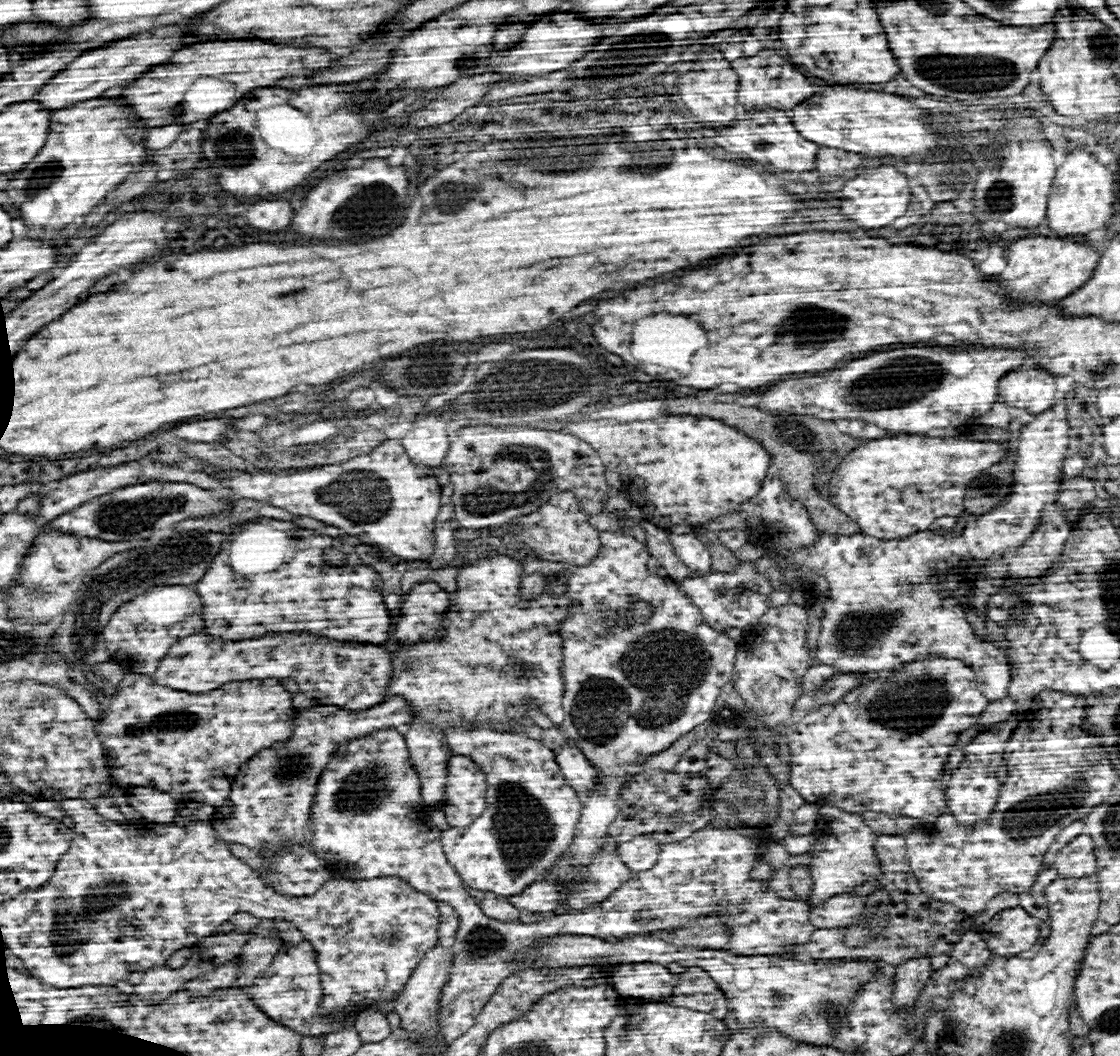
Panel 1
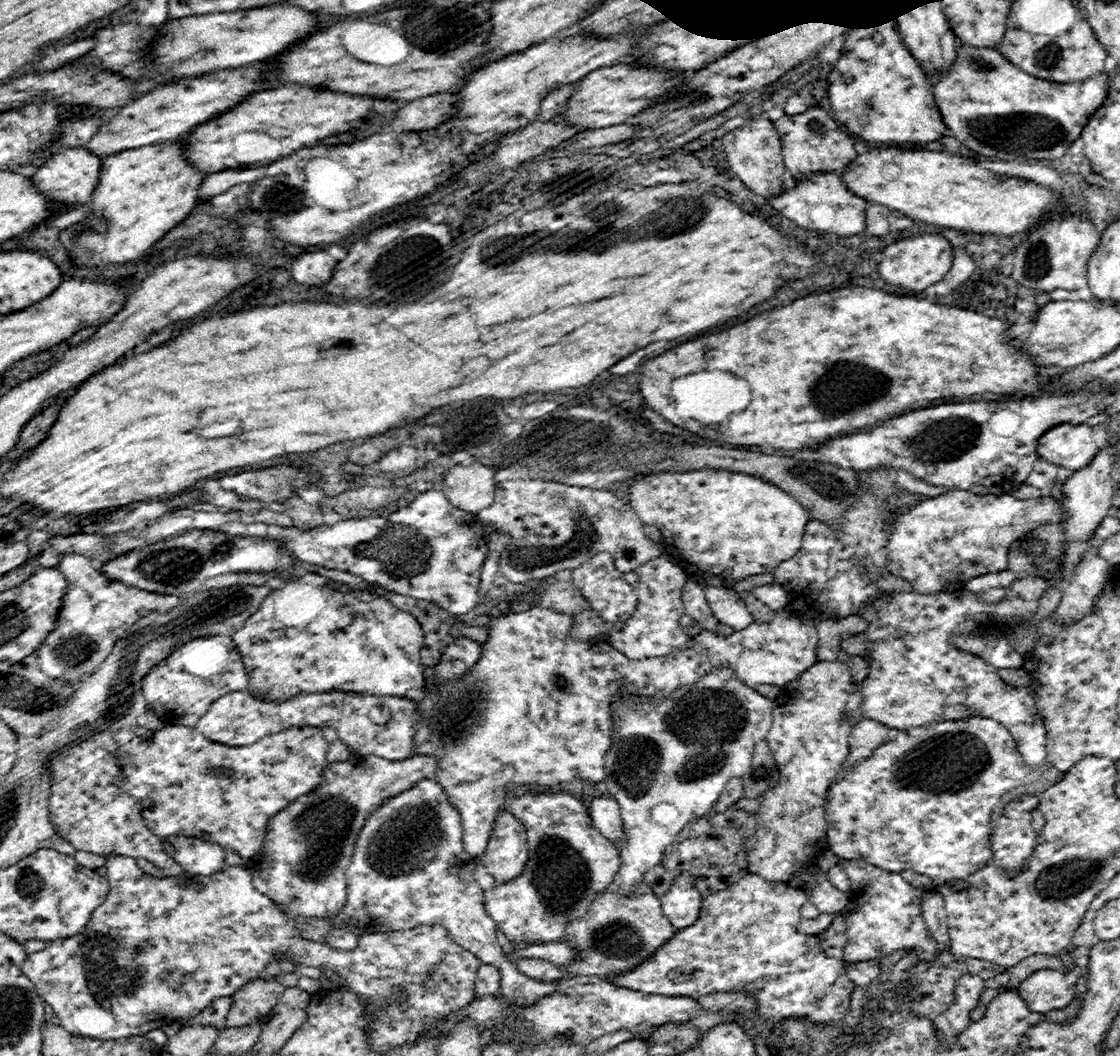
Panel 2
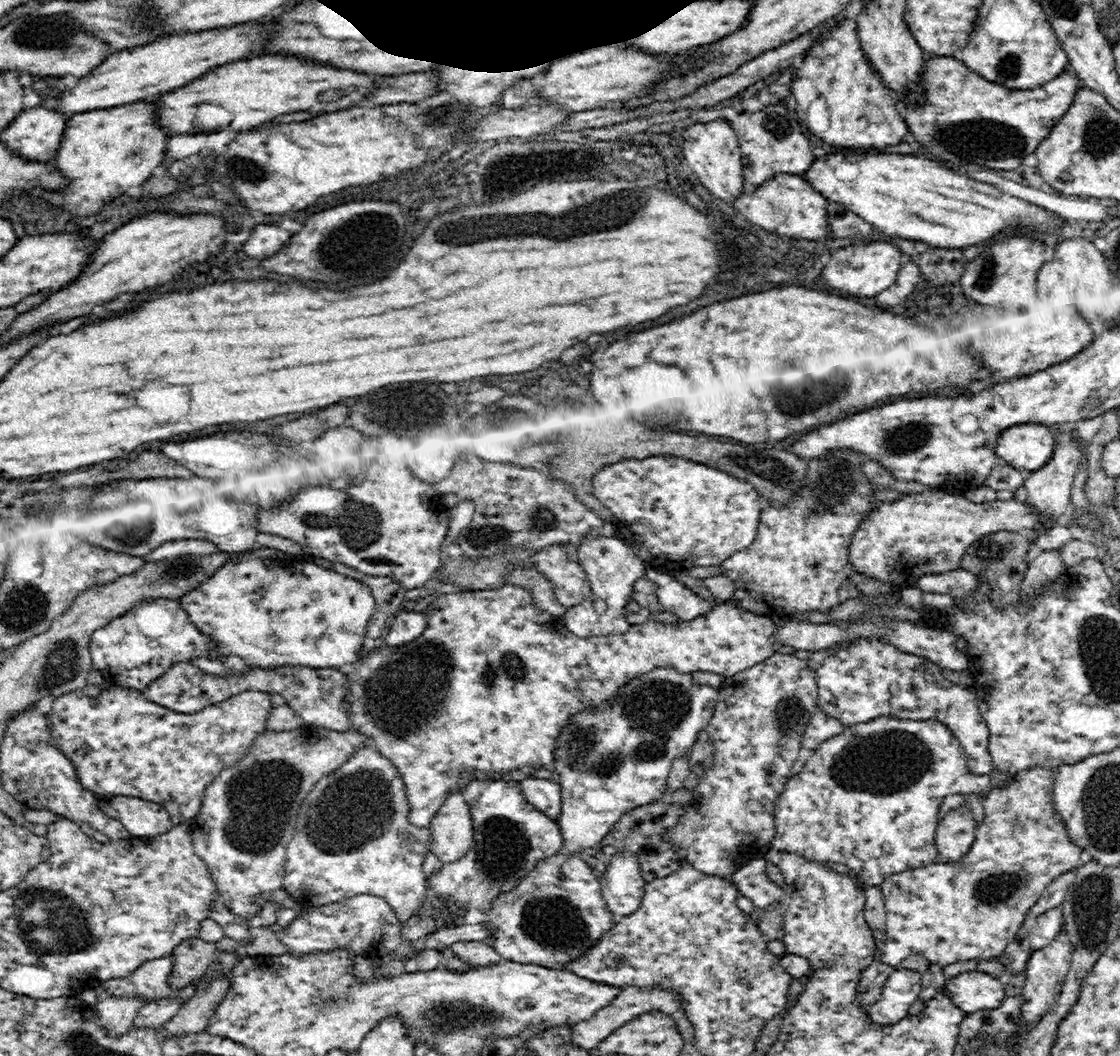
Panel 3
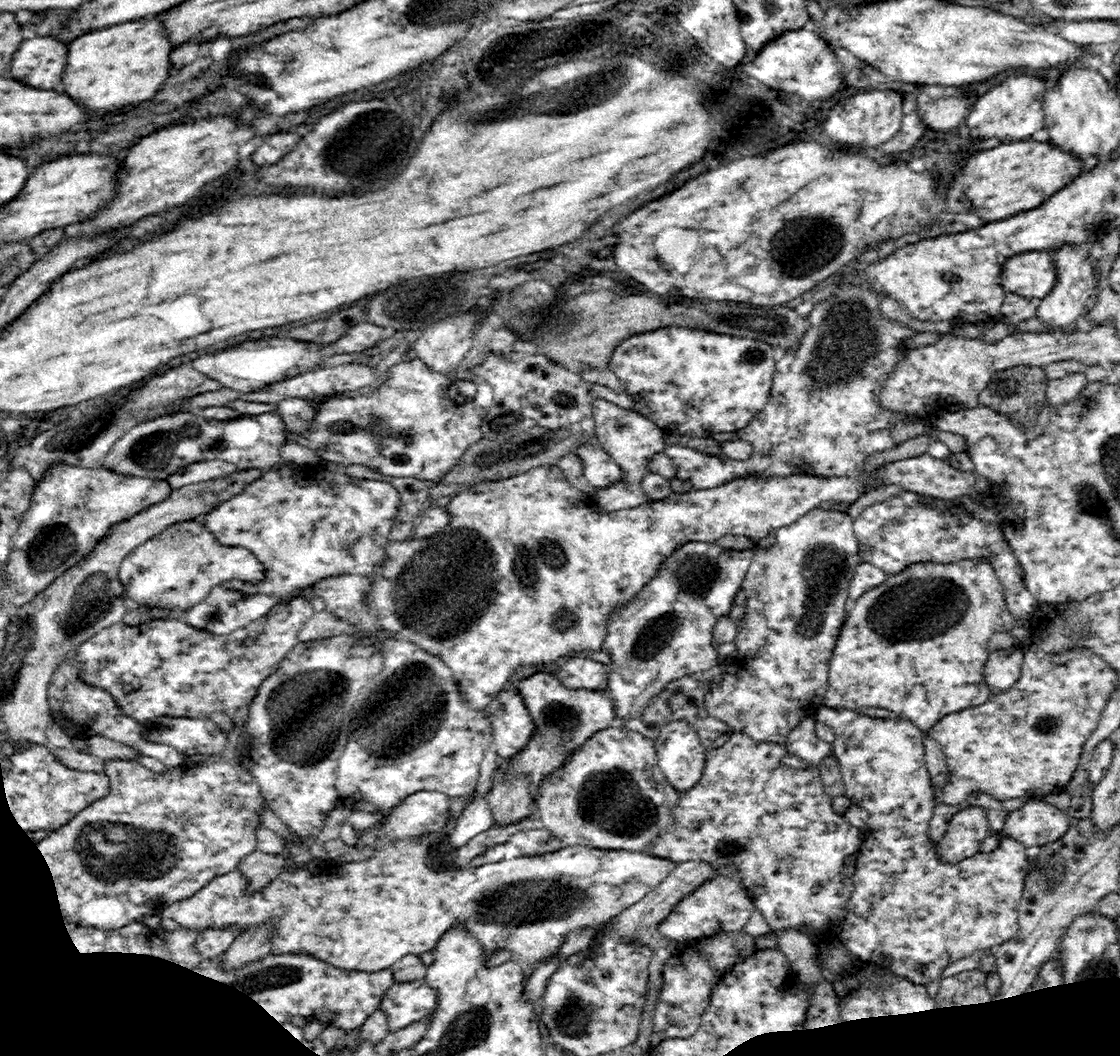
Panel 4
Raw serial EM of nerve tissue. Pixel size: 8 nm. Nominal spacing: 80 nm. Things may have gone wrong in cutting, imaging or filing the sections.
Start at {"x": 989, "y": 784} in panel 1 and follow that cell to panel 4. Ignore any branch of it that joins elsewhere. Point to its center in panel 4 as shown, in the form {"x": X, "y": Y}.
{"x": 1002, "y": 668}

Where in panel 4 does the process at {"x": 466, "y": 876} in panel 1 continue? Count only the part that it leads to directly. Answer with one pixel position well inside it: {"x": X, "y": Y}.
{"x": 564, "y": 718}

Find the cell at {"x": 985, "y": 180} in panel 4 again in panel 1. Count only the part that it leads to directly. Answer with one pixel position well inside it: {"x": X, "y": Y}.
{"x": 1041, "y": 269}

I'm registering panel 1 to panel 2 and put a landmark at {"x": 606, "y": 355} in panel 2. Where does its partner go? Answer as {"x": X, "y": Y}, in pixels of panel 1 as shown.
{"x": 563, "y": 300}

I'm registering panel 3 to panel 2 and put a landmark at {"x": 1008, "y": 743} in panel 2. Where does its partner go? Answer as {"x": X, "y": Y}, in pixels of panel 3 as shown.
{"x": 954, "y": 745}

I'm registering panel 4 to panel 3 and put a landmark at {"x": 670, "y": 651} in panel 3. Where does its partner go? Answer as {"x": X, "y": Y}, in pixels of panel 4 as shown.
{"x": 701, "y": 519}

